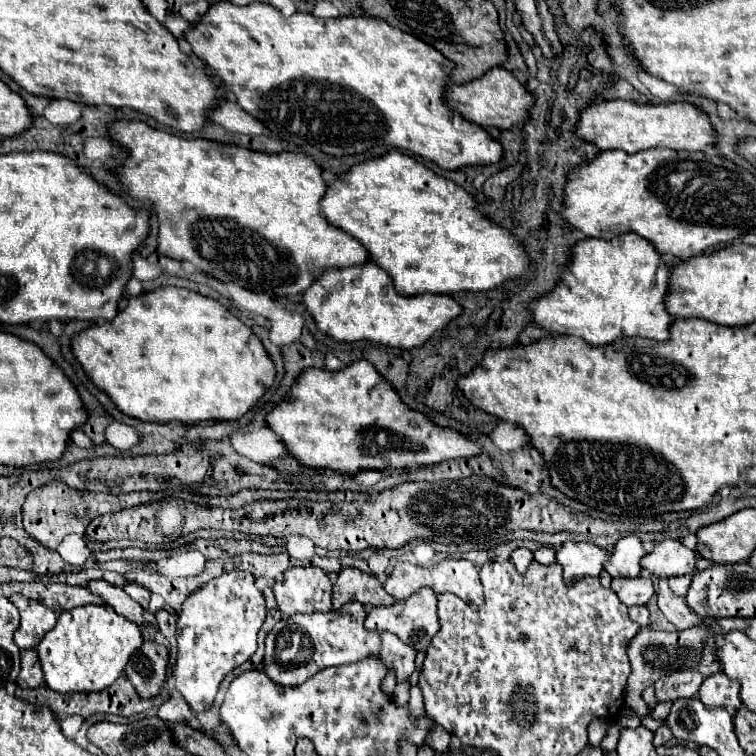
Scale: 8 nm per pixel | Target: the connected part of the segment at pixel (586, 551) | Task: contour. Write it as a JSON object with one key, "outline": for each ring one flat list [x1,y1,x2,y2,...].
{"outline":[[565,542,557,550,557,562,561,562,563,576,569,580,569,584,585,576,599,576,609,556,611,554,605,548,591,542]]}

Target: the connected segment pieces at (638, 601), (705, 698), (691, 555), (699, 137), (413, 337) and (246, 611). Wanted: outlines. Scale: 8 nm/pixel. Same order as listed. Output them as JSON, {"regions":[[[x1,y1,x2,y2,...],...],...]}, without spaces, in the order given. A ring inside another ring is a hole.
{"regions":[[[639,576,637,580,629,578,613,578,611,590,619,596,619,600,627,606,645,606,653,596,653,584,649,576]],[[717,672,703,680,697,698,705,704,705,708,731,708,739,710,739,684,737,680,727,678,723,672]],[[663,540,655,544,653,552,649,552,645,560,641,560,641,566,649,574,655,574,659,578,671,578,693,574,695,560,695,550,689,550,681,540]],[[605,100,587,106,579,112,573,134,599,150,623,150,633,154,649,148,671,148,671,150,705,150,713,144,715,134,709,118,691,104,639,104,629,100]],[[373,262,349,268,327,268,315,284,303,292,301,302,317,328,337,342,369,340,403,350,421,346,435,330,441,330,451,318,461,314,461,306,445,294,399,296,389,276]],[[233,570,213,578,183,602,177,618,179,654,173,676,177,690,195,710,207,710,225,674,243,664,257,650,257,632,265,622,265,598,255,586,255,578,245,570]]]}

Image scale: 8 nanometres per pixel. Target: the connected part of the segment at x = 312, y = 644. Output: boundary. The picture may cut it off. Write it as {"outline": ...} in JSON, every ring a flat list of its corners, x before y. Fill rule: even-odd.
{"outline":[[349,602,343,608,331,610,327,614,297,614,291,618,281,618,267,634,263,670,277,684,299,686,327,666,351,664,367,658,369,654,379,654,387,668,397,670,397,682,409,678,415,670,417,650,401,642,395,634,367,630,363,624,365,618,367,612,359,602]]}

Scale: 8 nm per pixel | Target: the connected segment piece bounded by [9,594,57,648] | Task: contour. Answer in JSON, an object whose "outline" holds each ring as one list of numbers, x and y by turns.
{"outline":[[19,594,11,596,9,600,21,614,21,626,15,632,15,644,19,648,37,648,41,638,57,624,57,612,37,600,29,600]]}

